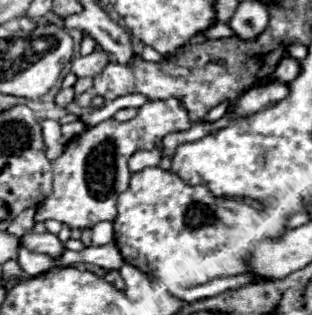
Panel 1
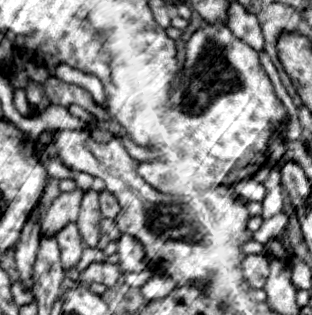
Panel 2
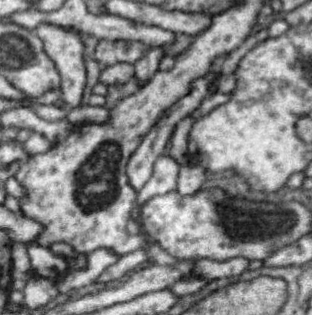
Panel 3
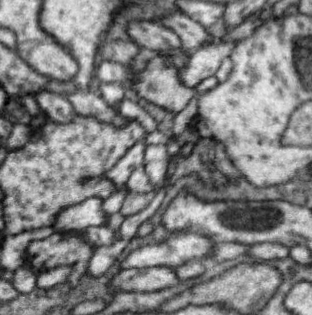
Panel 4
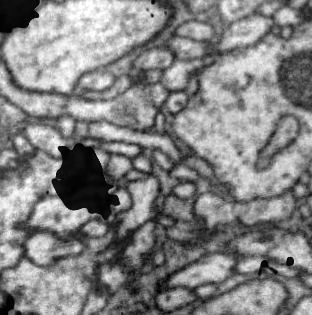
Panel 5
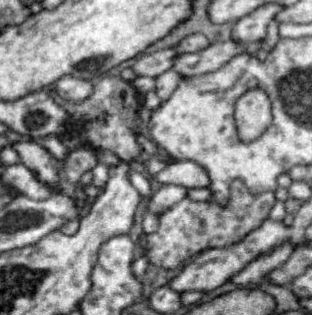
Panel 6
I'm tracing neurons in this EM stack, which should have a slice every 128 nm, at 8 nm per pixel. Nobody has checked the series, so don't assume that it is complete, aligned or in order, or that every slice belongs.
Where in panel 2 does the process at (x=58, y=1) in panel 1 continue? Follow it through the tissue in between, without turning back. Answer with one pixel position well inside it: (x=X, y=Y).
(x=27, y=251)

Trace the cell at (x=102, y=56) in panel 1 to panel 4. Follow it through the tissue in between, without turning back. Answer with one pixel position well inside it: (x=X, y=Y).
(x=153, y=36)

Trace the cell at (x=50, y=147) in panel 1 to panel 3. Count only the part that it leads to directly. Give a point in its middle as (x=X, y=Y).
(x=38, y=144)

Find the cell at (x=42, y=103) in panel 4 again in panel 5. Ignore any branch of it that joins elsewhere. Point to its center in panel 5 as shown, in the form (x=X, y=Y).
(x=45, y=138)

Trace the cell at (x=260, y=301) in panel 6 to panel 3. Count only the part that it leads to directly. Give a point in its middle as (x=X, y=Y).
(x=248, y=305)

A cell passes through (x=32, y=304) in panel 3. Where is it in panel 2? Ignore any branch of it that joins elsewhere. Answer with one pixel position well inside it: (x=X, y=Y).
(x=301, y=275)

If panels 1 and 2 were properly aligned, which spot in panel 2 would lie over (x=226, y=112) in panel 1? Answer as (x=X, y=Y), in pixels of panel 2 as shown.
(x=100, y=106)

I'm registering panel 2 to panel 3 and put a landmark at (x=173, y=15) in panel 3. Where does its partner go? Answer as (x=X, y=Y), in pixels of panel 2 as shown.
(x=30, y=179)

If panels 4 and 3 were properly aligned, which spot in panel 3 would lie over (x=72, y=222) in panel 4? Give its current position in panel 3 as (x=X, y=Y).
(x=82, y=243)

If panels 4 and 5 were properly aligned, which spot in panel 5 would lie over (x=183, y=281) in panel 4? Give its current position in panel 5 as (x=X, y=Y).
(x=184, y=303)

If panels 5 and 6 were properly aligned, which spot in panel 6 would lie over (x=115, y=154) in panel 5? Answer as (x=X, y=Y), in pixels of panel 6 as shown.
(x=94, y=163)

